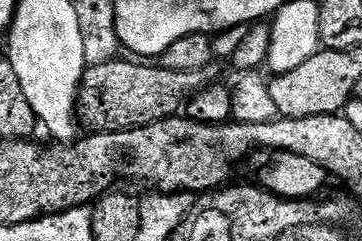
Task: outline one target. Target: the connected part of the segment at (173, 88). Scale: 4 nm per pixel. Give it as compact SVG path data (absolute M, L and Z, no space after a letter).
M115 58L105 64L94 64L85 67L84 77L80 79L80 90L76 94L76 114L81 125L84 124L93 133L126 132L130 128L145 128L159 120L168 120L177 115L199 90L217 79L212 66L205 66L199 71L183 72L182 70L164 69L152 62L137 62L135 59L122 60Z

